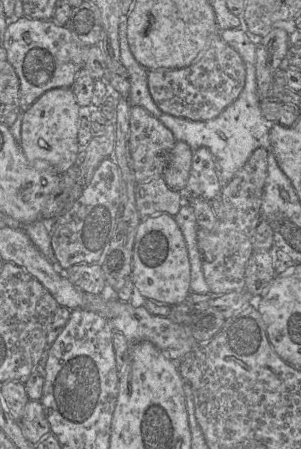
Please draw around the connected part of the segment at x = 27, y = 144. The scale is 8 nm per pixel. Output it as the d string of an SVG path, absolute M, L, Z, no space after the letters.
M53 88L44 92L23 114L20 147L30 161L44 160L61 175L76 162L78 143L79 109L70 88Z

